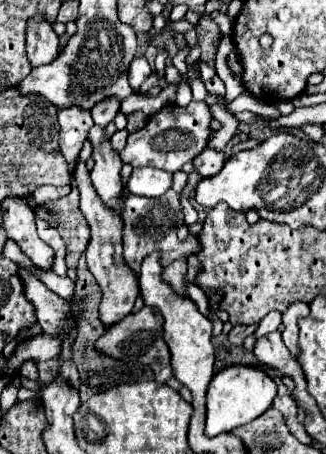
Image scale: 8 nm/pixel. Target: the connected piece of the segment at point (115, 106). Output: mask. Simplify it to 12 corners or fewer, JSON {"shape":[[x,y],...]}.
{"shape":[[107,98],[93,106],[91,116],[105,128],[119,112],[119,100]]}

